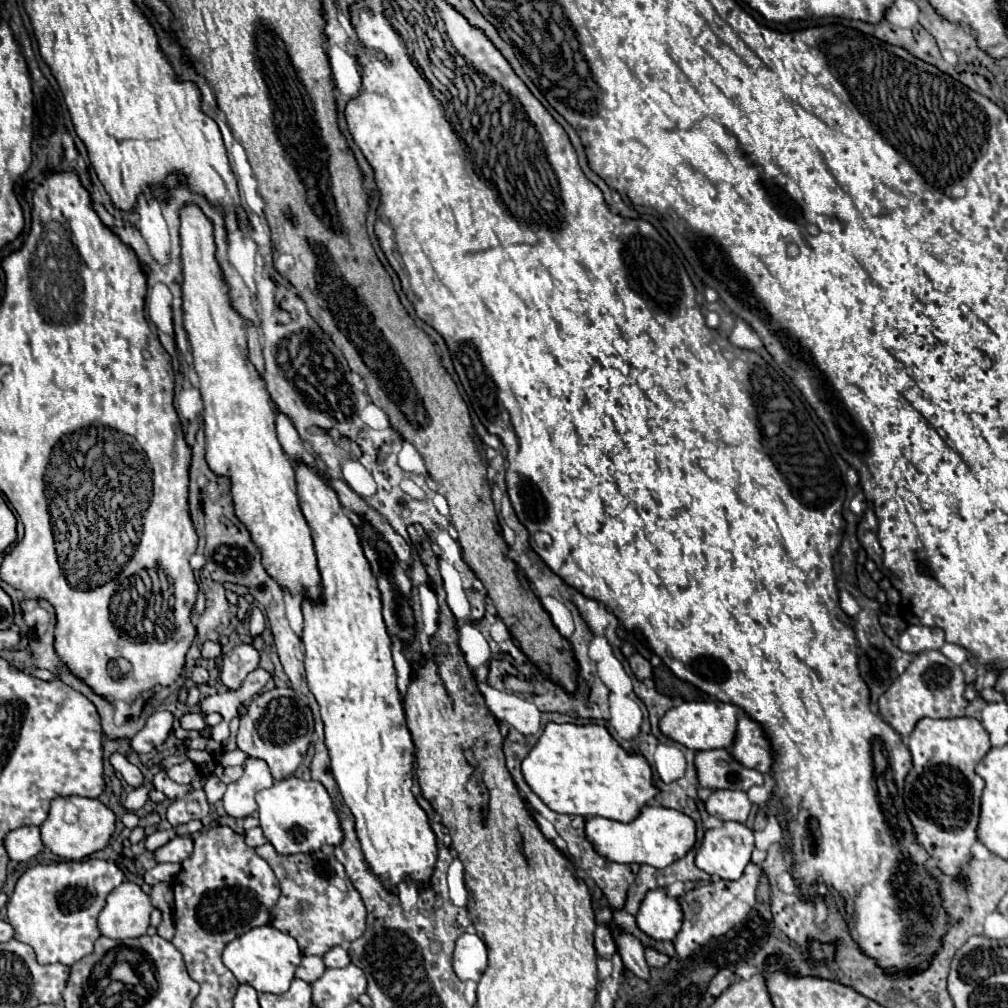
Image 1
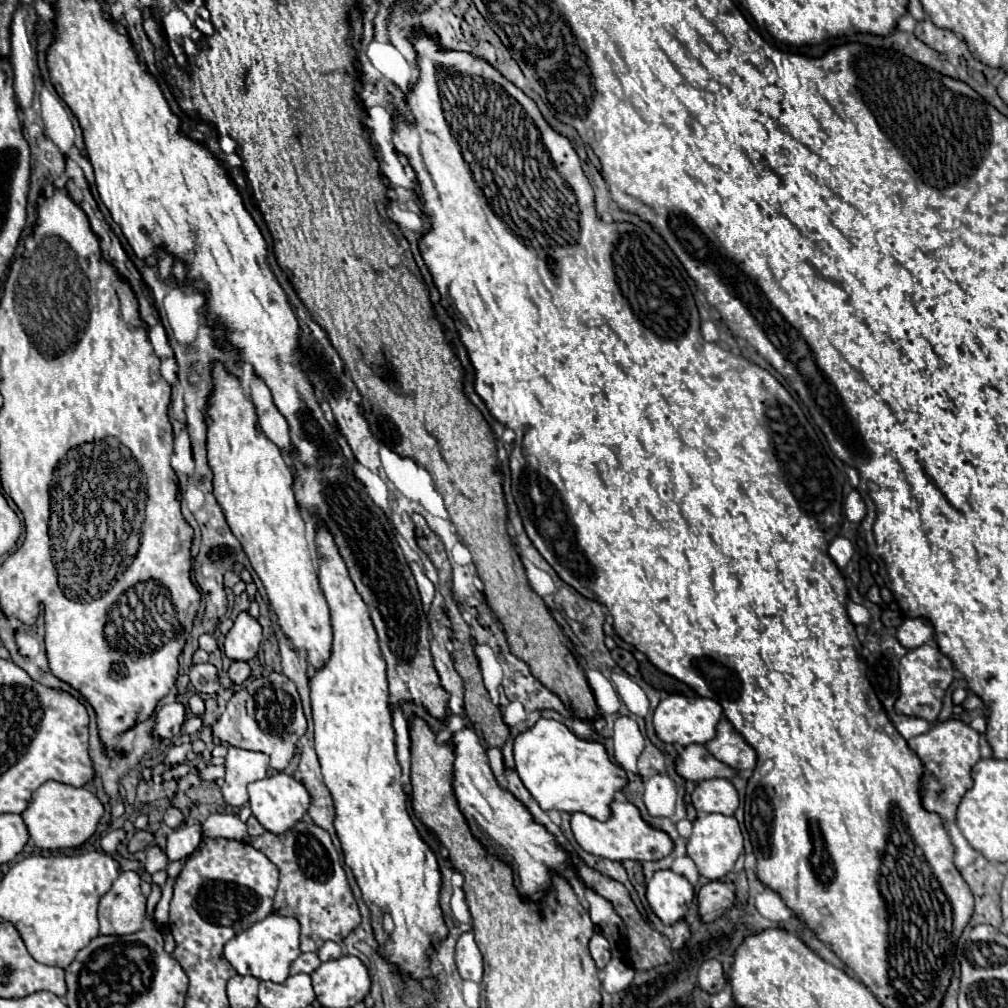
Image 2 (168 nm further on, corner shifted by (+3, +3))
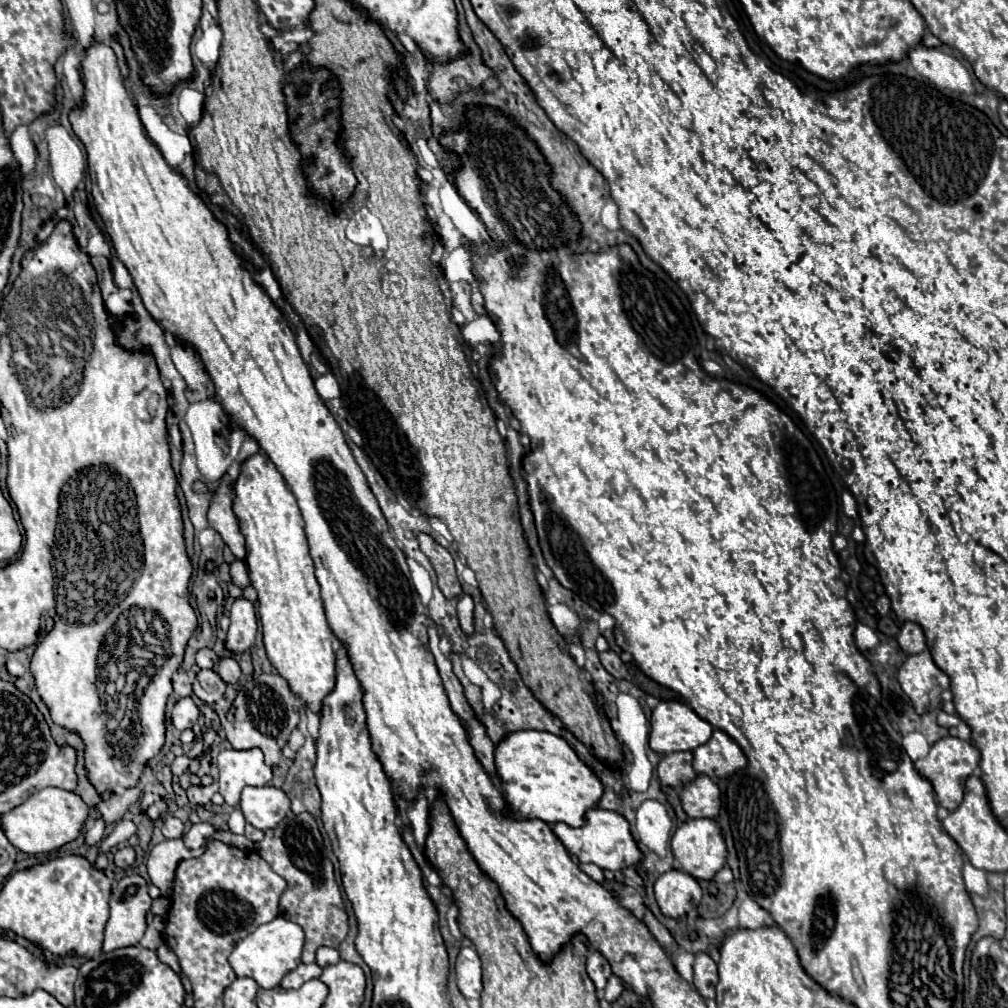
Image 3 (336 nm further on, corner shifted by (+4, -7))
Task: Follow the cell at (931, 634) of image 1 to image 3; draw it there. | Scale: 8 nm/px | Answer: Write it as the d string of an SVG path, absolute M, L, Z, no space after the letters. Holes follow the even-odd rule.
M904 623L904 627L900 629L896 639L898 639L898 645L902 647L902 651L908 655L920 653L926 649L926 637L918 623Z

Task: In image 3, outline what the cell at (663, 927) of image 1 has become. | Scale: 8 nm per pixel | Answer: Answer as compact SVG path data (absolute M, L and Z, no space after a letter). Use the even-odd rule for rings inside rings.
M670 869L654 883L656 901L666 917L682 917L702 899L700 883L682 871Z

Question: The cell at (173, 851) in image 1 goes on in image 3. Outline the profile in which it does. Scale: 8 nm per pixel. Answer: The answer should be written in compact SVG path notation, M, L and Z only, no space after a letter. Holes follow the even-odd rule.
M196 823L188 829L188 833L184 835L184 843L188 849L200 849L206 845L208 835L212 837L216 831L216 827L212 823Z

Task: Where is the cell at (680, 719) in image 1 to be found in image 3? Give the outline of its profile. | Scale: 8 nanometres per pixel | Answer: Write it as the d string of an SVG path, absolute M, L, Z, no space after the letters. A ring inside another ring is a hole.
M660 701L652 709L650 717L650 749L668 755L674 751L694 751L700 743L706 743L712 735L712 725L704 719L700 719L692 707L680 701Z

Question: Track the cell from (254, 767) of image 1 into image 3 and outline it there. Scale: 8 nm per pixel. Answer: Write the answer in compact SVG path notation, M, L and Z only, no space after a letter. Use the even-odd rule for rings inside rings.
M228 749L218 755L220 795L232 807L240 803L244 785L266 785L272 779L272 769L264 763L260 749Z

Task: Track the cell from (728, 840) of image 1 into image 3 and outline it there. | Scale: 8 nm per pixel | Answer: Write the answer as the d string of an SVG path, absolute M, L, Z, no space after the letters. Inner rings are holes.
M686 819L672 835L672 853L696 879L712 879L726 865L724 837L714 819Z

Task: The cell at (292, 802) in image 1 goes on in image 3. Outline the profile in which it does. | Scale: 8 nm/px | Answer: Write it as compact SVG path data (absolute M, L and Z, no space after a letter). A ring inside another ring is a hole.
M244 787L240 797L240 811L244 813L246 821L256 829L272 829L280 819L286 817L290 811L288 797L282 789L276 787Z

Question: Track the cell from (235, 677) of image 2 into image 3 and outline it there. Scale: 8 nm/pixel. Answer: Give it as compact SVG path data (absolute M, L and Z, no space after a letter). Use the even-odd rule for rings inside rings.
M222 657L218 663L218 675L226 681L226 683L236 683L242 675L240 665L234 661L234 657Z

